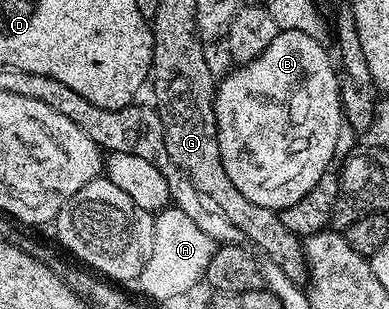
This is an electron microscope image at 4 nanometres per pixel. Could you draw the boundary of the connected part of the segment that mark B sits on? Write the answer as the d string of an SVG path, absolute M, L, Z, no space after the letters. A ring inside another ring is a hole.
M279 31L278 37L272 42L272 46L268 46L268 50L264 50L264 54L260 54L252 62L235 67L233 69L235 72L231 76L226 76L223 80L221 77L217 81L214 112L218 116L220 158L224 162L224 170L230 168L228 178L232 178L236 190L240 190L240 194L244 194L244 198L248 198L248 202L256 202L256 206L268 206L275 210L281 210L292 206L292 202L300 202L300 198L304 198L304 194L308 194L308 190L312 190L312 186L316 186L316 182L320 182L322 175L333 165L330 163L336 160L336 138L344 125L339 88L340 76L336 71L335 61L333 59L330 61L329 54L322 47L323 45L319 41L314 40L306 33Z

